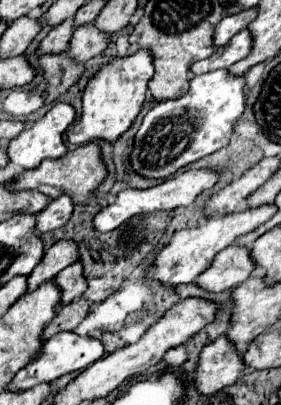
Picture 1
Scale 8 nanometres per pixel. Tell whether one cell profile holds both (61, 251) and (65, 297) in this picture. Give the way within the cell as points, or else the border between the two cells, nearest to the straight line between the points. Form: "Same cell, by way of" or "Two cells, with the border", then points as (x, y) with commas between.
Two cells, with the border (53, 280), (58, 272), (71, 266), (78, 260)

